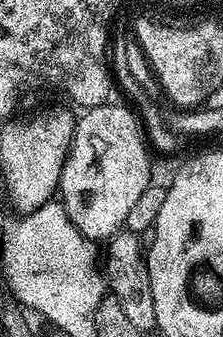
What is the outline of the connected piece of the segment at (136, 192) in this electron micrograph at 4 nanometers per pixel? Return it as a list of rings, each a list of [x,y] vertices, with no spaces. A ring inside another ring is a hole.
[[[115,105],[90,107],[84,113],[87,115],[76,121],[75,141],[67,153],[57,191],[69,220],[92,240],[112,238],[124,229],[123,221],[134,212],[151,182],[144,127],[136,112]]]

